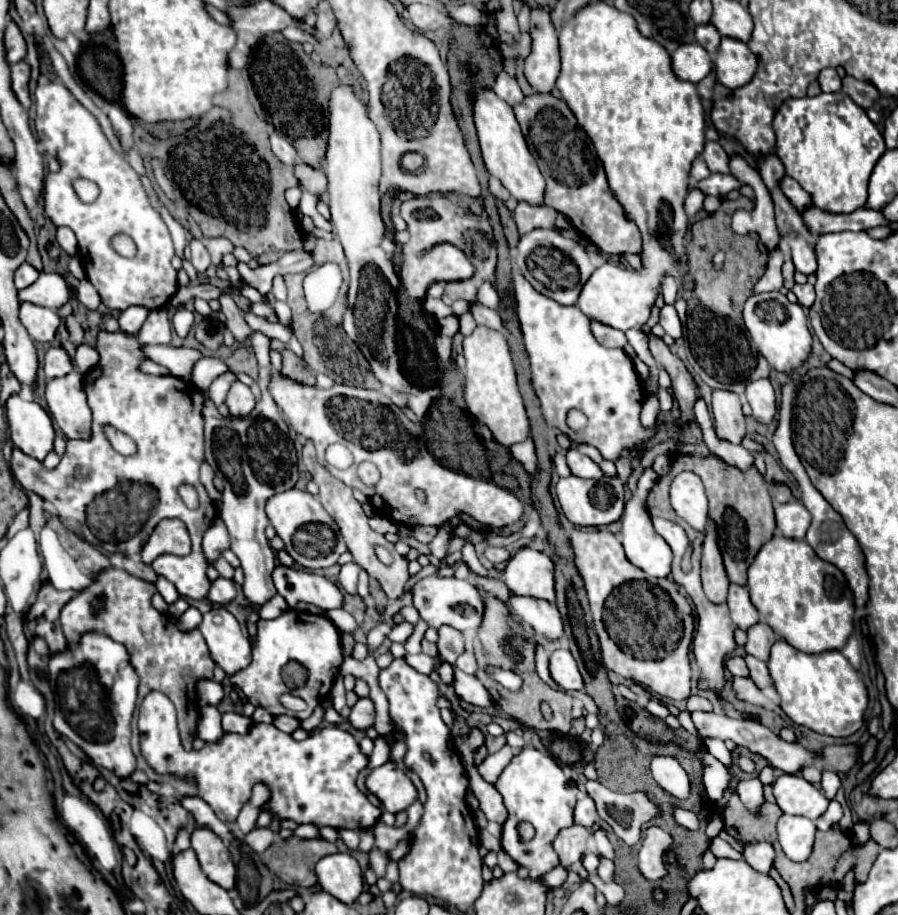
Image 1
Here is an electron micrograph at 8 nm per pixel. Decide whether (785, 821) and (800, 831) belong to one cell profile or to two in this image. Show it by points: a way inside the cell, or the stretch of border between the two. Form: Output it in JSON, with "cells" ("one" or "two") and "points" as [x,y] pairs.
{"cells":"one","points":[[794,822]]}

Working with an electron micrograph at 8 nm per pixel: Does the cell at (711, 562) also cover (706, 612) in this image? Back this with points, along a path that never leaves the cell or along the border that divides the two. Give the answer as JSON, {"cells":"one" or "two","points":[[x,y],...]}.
{"cells":"two","points":[[704,539],[703,557],[701,558],[701,578],[703,592],[705,593],[705,596],[713,604],[726,603]]}

